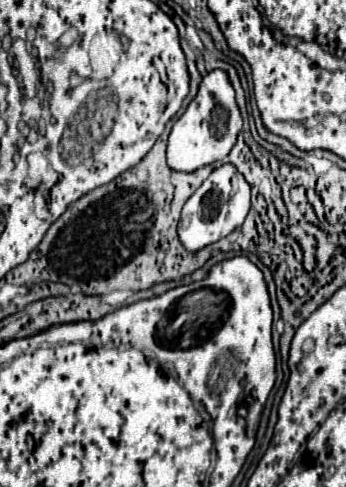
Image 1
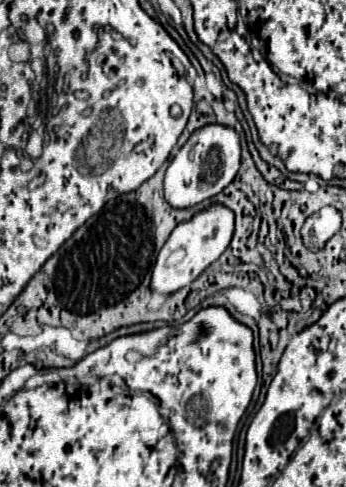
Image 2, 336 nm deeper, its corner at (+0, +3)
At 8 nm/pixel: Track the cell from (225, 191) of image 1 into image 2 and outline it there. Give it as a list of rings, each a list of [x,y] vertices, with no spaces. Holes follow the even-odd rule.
[[[209,204],[207,208],[199,210],[191,220],[179,222],[171,232],[169,240],[161,248],[157,256],[157,264],[153,268],[151,290],[163,296],[191,284],[211,262],[215,262],[229,246],[235,230],[235,214],[223,204]]]

